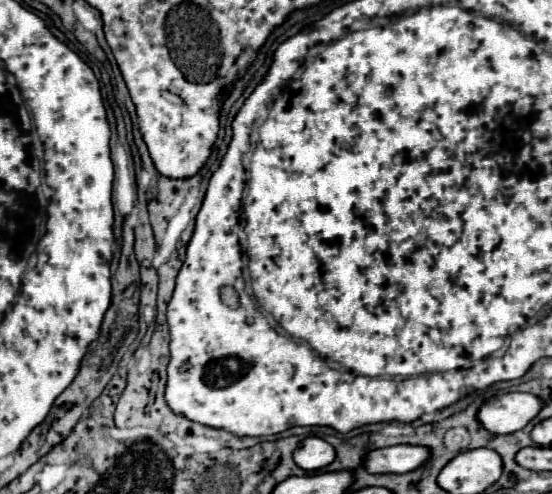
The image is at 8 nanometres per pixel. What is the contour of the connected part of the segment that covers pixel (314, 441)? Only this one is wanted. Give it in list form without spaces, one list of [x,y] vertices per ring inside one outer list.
[[[308,436],[300,442],[300,446],[294,450],[294,462],[302,468],[302,470],[320,470],[324,466],[328,466],[334,460],[336,452],[334,448],[316,436]]]

